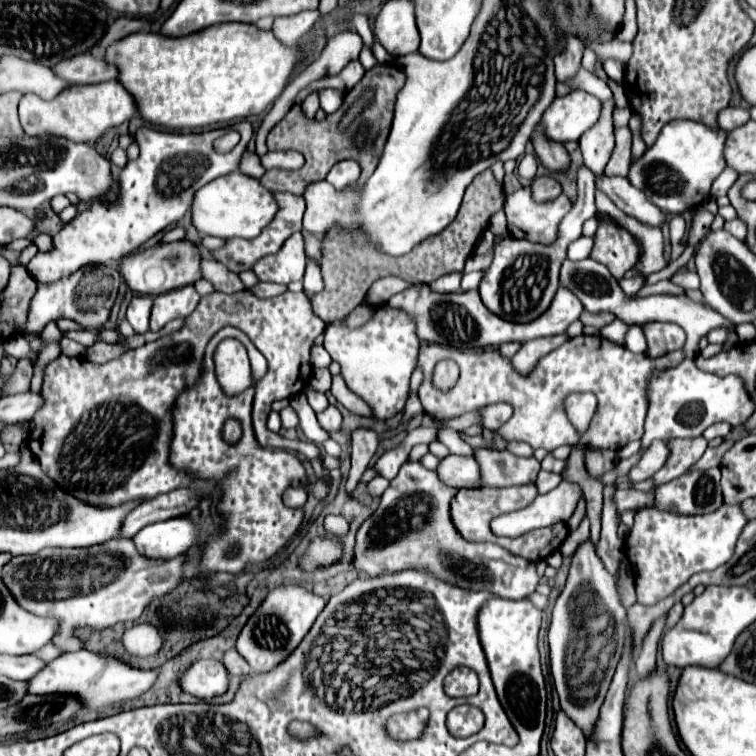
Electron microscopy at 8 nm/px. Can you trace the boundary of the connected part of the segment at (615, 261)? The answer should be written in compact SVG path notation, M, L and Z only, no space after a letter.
M610 221L598 223L590 257L604 263L616 279L622 278L638 263L640 251L640 243L626 229L620 229L616 223Z

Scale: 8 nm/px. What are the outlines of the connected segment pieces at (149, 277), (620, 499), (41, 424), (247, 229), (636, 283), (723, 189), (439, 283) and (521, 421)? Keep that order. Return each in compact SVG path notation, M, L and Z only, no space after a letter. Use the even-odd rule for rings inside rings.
M176 241L176 243L160 243L154 247L148 247L140 253L132 253L126 255L118 261L120 265L120 275L124 277L126 285L140 295L160 295L160 293L168 293L172 289L180 289L186 285L194 285L196 281L202 279L202 271L200 271L200 249L196 243L192 241Z
M618 489L616 495L612 497L616 509L622 513L622 511L638 511L638 509L644 509L644 507L652 507L654 503L654 495L652 493L642 493L642 491L628 491L628 489Z
M216 291L208 297L202 297L200 305L192 315L186 317L186 323L178 333L166 335L138 349L128 349L122 357L102 365L90 363L86 359L60 355L58 359L50 361L44 367L42 393L44 399L48 399L48 403L44 403L44 407L34 415L36 429L30 433L28 447L32 449L40 465L46 467L46 475L74 497L88 501L92 505L106 505L106 507L120 505L128 499L138 499L144 495L148 495L150 499L166 491L190 487L196 481L196 475L170 465L170 443L174 437L174 405L176 399L186 389L192 389L202 377L204 349L208 341L214 337L216 331L228 325L244 329L244 333L250 337L250 341L268 361L266 375L262 375L250 385L255 390L252 425L256 441L262 447L268 447L270 441L272 449L300 451L308 459L320 458L320 449L315 444L299 439L284 439L278 433L268 431L266 417L270 413L270 405L274 399L294 397L304 389L308 377L312 375L310 347L314 345L314 339L324 333L326 323L312 311L310 299L304 293L286 291L284 295L272 299L258 299L250 291L240 291L236 295L224 295Z
M236 171L232 175L224 175L224 179L214 179L196 193L196 201L192 203L192 225L200 235L212 235L220 239L254 239L264 227L270 225L278 209L280 207L274 195L262 187L258 179Z
M632 277L632 279L620 279L620 285L624 287L624 291L628 291L628 295L636 295L642 287L644 287L646 279L644 277Z
M726 167L718 177L716 181L712 183L712 197L720 197L720 195L726 195L728 189L732 187L732 183L738 179L738 173L732 169L732 167Z
M450 273L450 275L444 275L436 281L430 283L430 289L436 291L436 293L456 293L460 289L460 273Z
M578 335L578 337L572 337L568 339L562 347L554 349L552 353L548 353L546 357L540 359L540 363L536 365L536 369L528 375L528 377L522 377L518 375L510 361L508 359L502 359L498 355L498 351L484 351L484 353L472 353L472 351L450 351L450 347L444 347L444 345L426 345L422 343L420 347L420 359L418 359L418 367L422 367L424 371L424 381L418 389L418 397L424 405L424 411L430 413L430 415L436 415L440 419L444 419L444 415L458 415L458 413L464 413L464 411L474 411L482 405L488 405L488 403L500 403L500 401L506 401L512 405L514 409L514 415L510 417L508 423L504 423L496 433L504 439L504 441L512 441L512 439L518 439L518 441L524 441L528 443L532 449L546 449L546 451L554 451L556 447L562 447L562 445L584 445L584 447L590 447L590 449L612 449L612 451L618 451L620 447L624 447L626 443L630 441L638 441L644 433L642 425L644 425L644 415L646 415L646 401L644 401L644 383L648 383L648 371L654 371L654 369L660 369L660 367L674 367L676 363L680 363L684 359L684 349L678 349L678 351L672 351L668 355L662 355L658 359L650 359L648 355L644 353L632 353L630 349L622 347L622 345L616 345L604 337L596 337L596 335ZM444 359L452 359L458 363L460 367L460 377L456 381L456 385L448 391L440 391L434 383L432 383L432 371L436 367L438 361L444 361ZM574 391L590 391L594 395L598 395L598 411L596 415L592 417L588 429L584 433L578 433L574 429L574 425L568 421L566 413L564 413L564 397L568 393L574 393Z

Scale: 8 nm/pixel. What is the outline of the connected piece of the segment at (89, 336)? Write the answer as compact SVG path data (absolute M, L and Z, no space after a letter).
M82 329L82 331L68 331L66 337L78 341L78 343L82 343L84 347L92 347L92 345L96 345L96 343L102 343L100 331L96 331L96 329L94 329L94 331L88 331L88 329Z

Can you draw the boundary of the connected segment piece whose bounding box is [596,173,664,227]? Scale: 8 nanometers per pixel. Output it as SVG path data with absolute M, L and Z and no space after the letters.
M596 175L596 189L606 193L612 203L622 209L626 215L642 221L642 223L648 223L648 225L654 225L658 227L662 221L664 221L664 213L660 213L658 207L654 207L646 197L644 193L636 191L626 177L608 177L608 175Z

